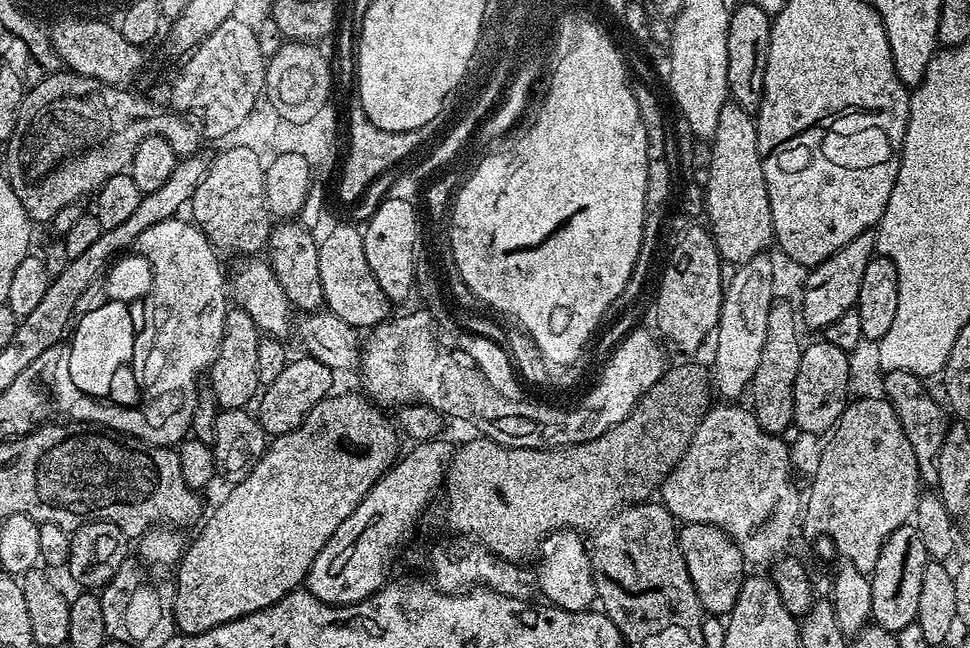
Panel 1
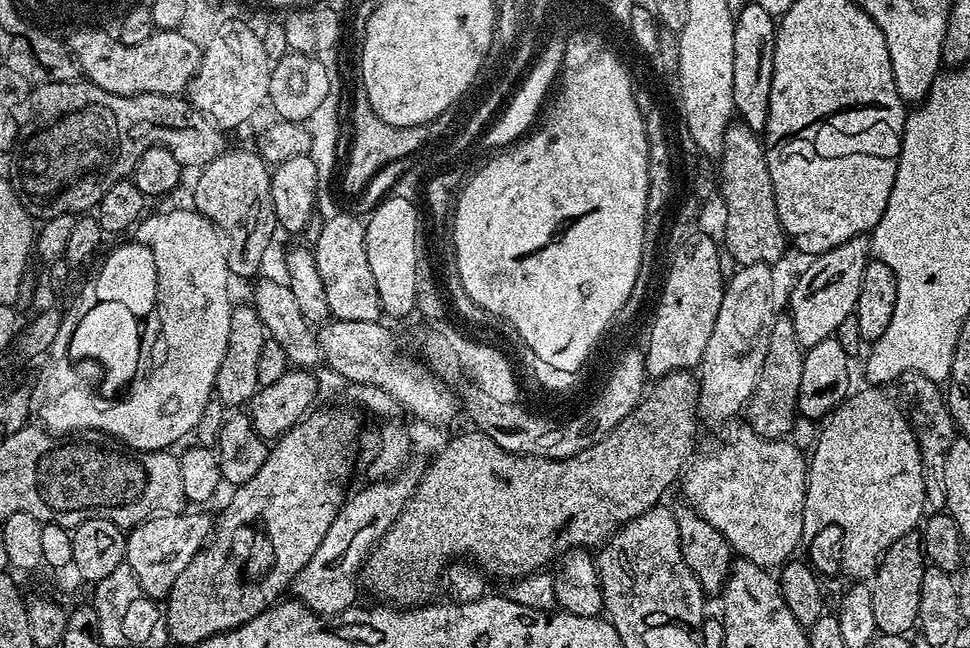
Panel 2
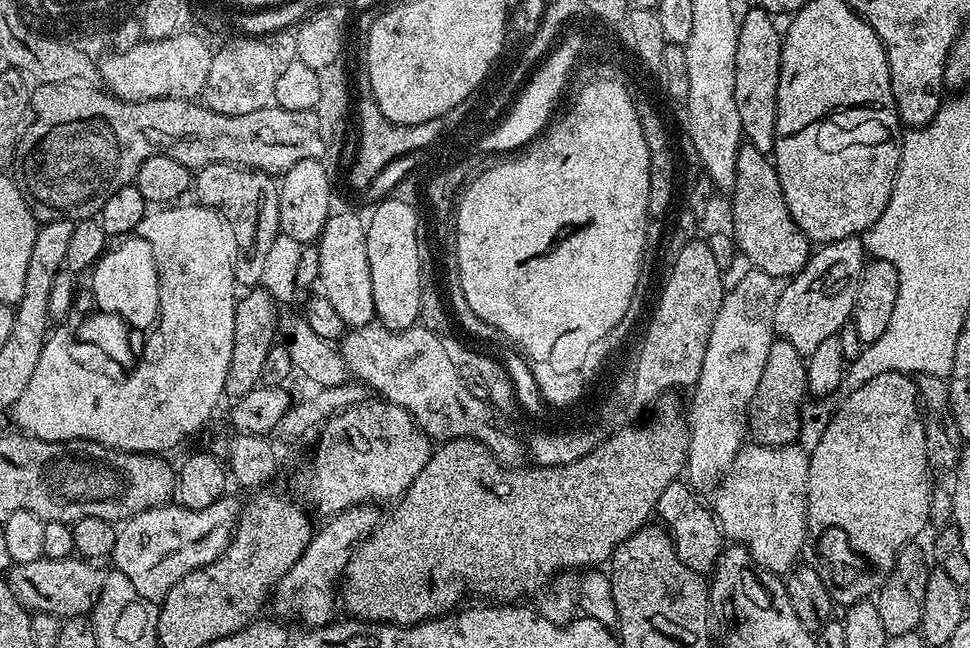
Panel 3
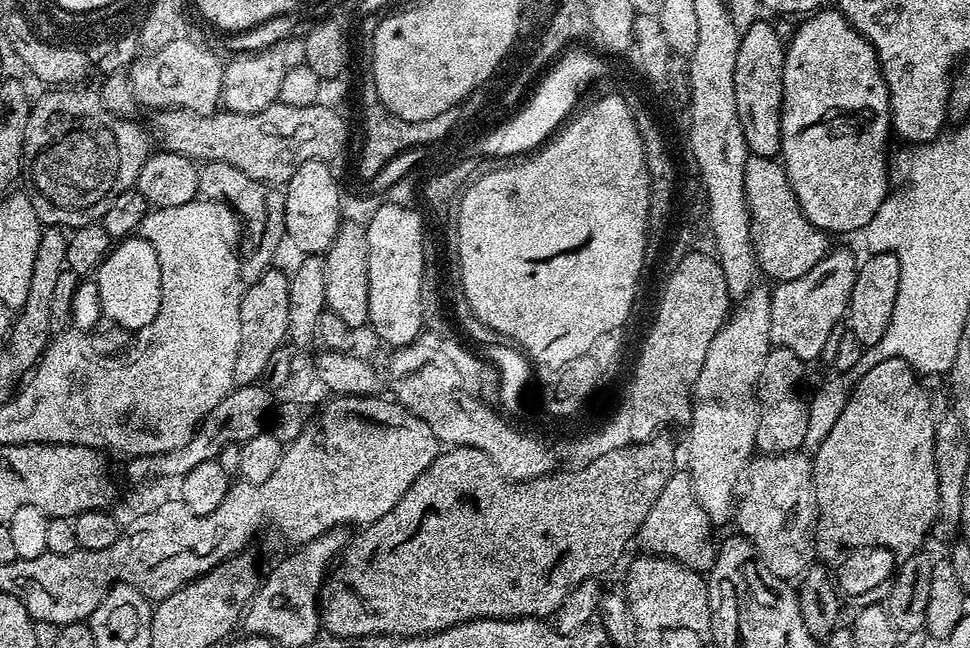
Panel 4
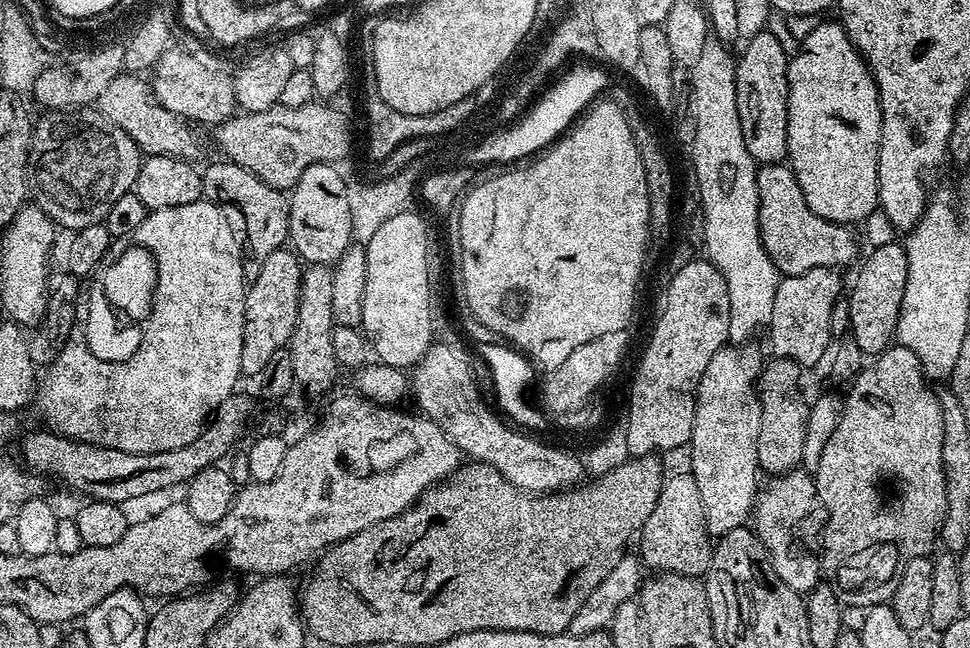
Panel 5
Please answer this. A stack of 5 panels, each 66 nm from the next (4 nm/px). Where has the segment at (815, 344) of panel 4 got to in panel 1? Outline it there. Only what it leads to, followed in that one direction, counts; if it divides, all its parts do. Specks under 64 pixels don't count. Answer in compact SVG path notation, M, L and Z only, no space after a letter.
M875 231L858 234L842 250L830 254L821 264L815 265L812 272L804 280L804 301L799 301L798 308L802 320L817 330L826 329L838 322L847 311L855 309L858 290L862 290L862 274L866 274L866 266L870 266L873 256L877 255Z

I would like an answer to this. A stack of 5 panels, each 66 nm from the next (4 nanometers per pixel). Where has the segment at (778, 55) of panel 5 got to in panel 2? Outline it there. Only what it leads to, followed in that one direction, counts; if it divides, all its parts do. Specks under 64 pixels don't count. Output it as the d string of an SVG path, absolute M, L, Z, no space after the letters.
M754 2L745 3L743 10L735 13L734 19L734 112L739 123L760 134L768 121L777 21Z

